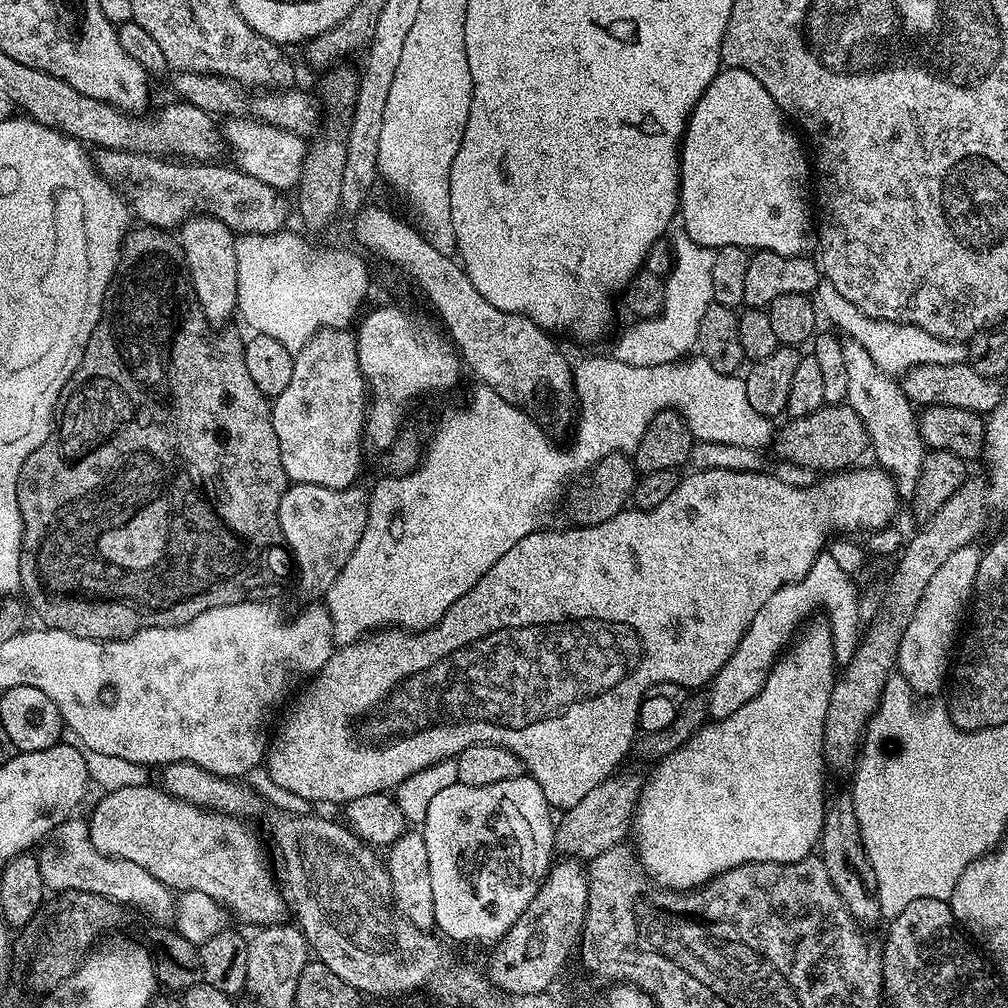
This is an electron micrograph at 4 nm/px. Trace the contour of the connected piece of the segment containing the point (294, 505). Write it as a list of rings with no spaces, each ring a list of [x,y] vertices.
[[[289,483],[288,489],[282,494],[282,502],[278,506],[278,526],[281,527],[283,547],[288,547],[293,565],[297,564],[300,556],[347,556],[354,554],[354,546],[358,546],[358,538],[362,538],[362,530],[368,517],[367,487],[353,486],[350,488],[327,488],[313,484]]]

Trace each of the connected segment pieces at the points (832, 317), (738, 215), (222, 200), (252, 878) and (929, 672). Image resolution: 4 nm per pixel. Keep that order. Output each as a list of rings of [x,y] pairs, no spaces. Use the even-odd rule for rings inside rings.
[[[821,279],[814,293],[814,300],[823,319],[825,316],[830,323],[837,324],[841,328],[839,331],[847,339],[863,346],[876,365],[893,378],[910,371],[911,368],[926,366],[927,364],[965,363],[966,352],[959,343],[934,338],[930,334],[926,334],[926,330],[913,324],[895,324],[885,320],[871,320],[869,316],[862,314],[862,310],[858,310],[858,306],[854,306],[854,302],[846,302],[846,298],[842,298],[842,294],[838,294],[838,290],[834,290],[834,286],[828,280]]]
[[[725,67],[721,72],[716,75],[714,82],[710,82],[710,86],[706,86],[706,90],[702,94],[702,98],[698,98],[698,102],[694,106],[692,113],[688,115],[688,125],[684,131],[684,139],[680,145],[680,207],[678,209],[678,220],[679,223],[684,223],[684,232],[689,241],[694,244],[701,244],[704,248],[711,248],[717,250],[726,246],[738,246],[745,248],[747,250],[755,250],[758,252],[773,252],[774,254],[782,254],[783,256],[802,256],[808,253],[811,253],[811,248],[813,251],[814,245],[818,240],[818,232],[814,227],[814,196],[810,191],[810,184],[808,188],[808,172],[810,176],[810,156],[806,151],[805,145],[802,143],[801,137],[797,135],[795,131],[791,132],[789,121],[786,119],[783,112],[781,112],[780,107],[774,102],[774,98],[770,98],[770,94],[766,90],[766,86],[762,86],[762,82],[758,82],[758,78],[754,78],[754,74],[750,74],[746,70],[741,68],[730,68]]]
[[[98,148],[94,152],[94,163],[97,172],[122,193],[129,213],[149,228],[172,230],[191,216],[207,214],[220,220],[234,234],[270,234],[281,231],[287,225],[284,223],[288,220],[288,212],[290,216],[290,204],[284,201],[285,193],[281,189],[266,186],[266,182],[258,182],[258,178],[250,178],[250,174],[227,163],[224,165],[224,162],[177,162],[172,158],[147,156],[144,152]]]
[[[148,784],[126,786],[125,789],[113,792],[105,791],[100,796],[102,798],[97,802],[92,816],[87,817],[88,837],[96,849],[114,860],[135,862],[154,874],[158,882],[177,893],[202,890],[202,894],[210,894],[210,898],[224,905],[235,919],[237,916],[248,924],[256,924],[255,926],[281,923],[286,916],[284,895],[280,893],[277,877],[268,873],[264,856],[260,853],[260,844],[256,841],[255,834],[244,825],[247,823],[232,814],[187,804],[159,787],[152,787]]]
[[[973,542],[962,546],[962,550],[954,550],[938,570],[934,570],[934,578],[926,586],[926,594],[918,602],[914,614],[910,618],[910,626],[902,634],[899,675],[903,676],[912,687],[913,693],[920,698],[932,698],[936,691],[943,689],[946,675],[950,668],[950,652],[948,646],[952,640],[948,632],[955,630],[960,615],[965,615],[972,599],[974,578],[978,574],[978,562],[982,551],[981,545]]]

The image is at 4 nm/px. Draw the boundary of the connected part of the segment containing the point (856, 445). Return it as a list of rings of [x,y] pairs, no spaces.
[[[846,402],[825,404],[809,416],[797,416],[787,421],[784,429],[774,436],[774,449],[781,461],[788,461],[798,467],[807,468],[815,474],[836,474],[848,470],[866,452],[866,437],[862,420]]]

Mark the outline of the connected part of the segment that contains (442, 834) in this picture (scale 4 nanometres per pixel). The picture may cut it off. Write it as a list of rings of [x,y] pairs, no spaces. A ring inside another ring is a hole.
[[[530,775],[510,778],[506,782],[494,782],[494,786],[466,786],[457,782],[454,786],[446,786],[431,800],[426,809],[426,818],[422,825],[426,855],[430,858],[430,891],[434,894],[434,918],[436,928],[444,931],[452,940],[469,940],[472,944],[495,945],[522,918],[526,906],[534,902],[545,876],[548,875],[550,865],[554,860],[554,815],[553,809],[546,802],[546,794],[542,794],[542,786]]]

